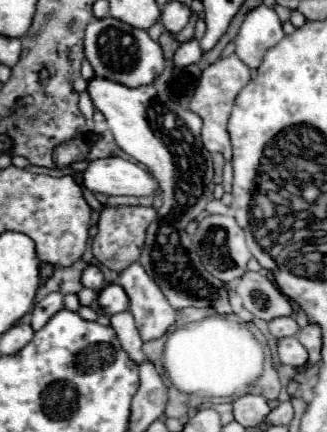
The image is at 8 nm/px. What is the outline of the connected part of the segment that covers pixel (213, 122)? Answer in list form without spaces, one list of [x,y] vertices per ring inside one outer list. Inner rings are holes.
[[[237,55],[221,57],[219,61],[215,61],[213,65],[209,65],[203,71],[199,87],[197,87],[193,101],[189,105],[189,109],[203,119],[201,137],[203,137],[203,145],[207,147],[207,151],[221,153],[227,161],[231,161],[231,143],[229,143],[229,135],[227,135],[227,119],[229,119],[235,97],[249,83],[249,79],[251,79],[251,69],[247,69]]]

